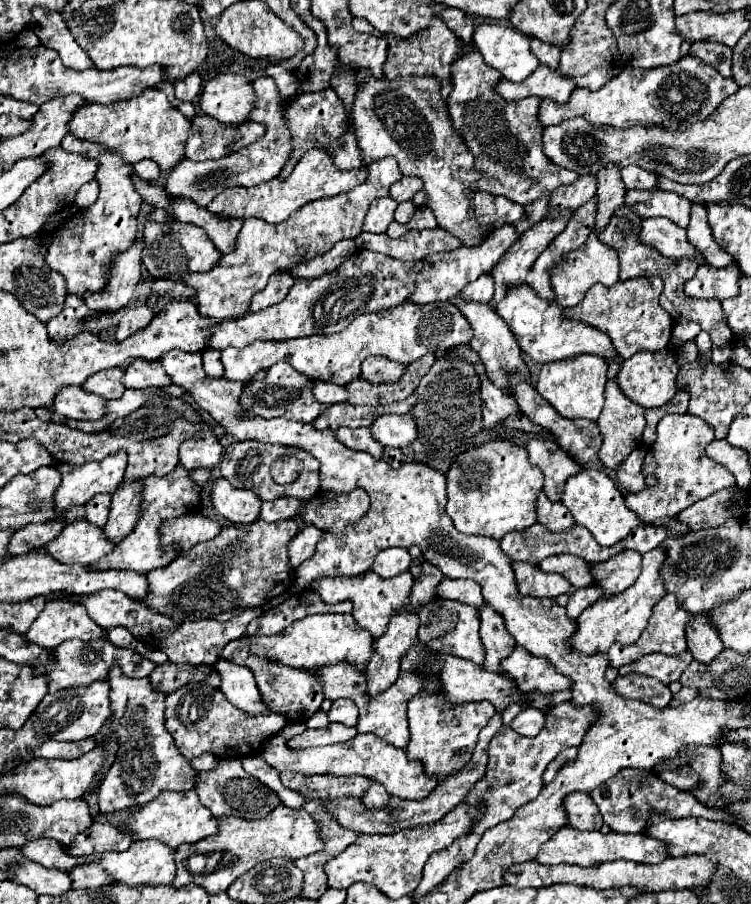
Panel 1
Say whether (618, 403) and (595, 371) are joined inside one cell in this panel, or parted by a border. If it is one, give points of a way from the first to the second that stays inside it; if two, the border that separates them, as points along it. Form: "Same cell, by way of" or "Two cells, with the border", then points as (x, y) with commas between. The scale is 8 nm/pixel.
Two cells, with the border (596, 421), (600, 417), (600, 412), (602, 411), (602, 408), (605, 404), (604, 392), (608, 381)

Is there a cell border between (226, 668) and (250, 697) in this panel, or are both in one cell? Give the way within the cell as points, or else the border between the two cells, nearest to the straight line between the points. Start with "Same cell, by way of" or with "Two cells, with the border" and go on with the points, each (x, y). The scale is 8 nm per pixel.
Same cell, by way of (243, 694)

